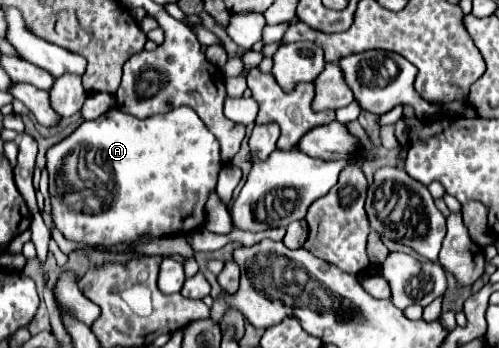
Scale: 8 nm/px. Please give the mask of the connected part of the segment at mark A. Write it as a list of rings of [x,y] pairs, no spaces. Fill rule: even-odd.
[[[112,108],[96,120],[82,122],[68,138],[50,146],[46,152],[46,170],[50,176],[52,218],[56,228],[64,234],[64,238],[94,248],[102,244],[132,244],[144,236],[180,236],[202,228],[206,222],[204,206],[208,196],[214,192],[222,170],[222,158],[218,140],[214,140],[212,132],[196,116],[196,112],[192,112],[192,108],[174,108],[172,112],[156,114],[144,120]],[[74,154],[76,160],[82,160],[80,176],[68,178],[66,172],[74,168],[66,164],[66,158]]]

